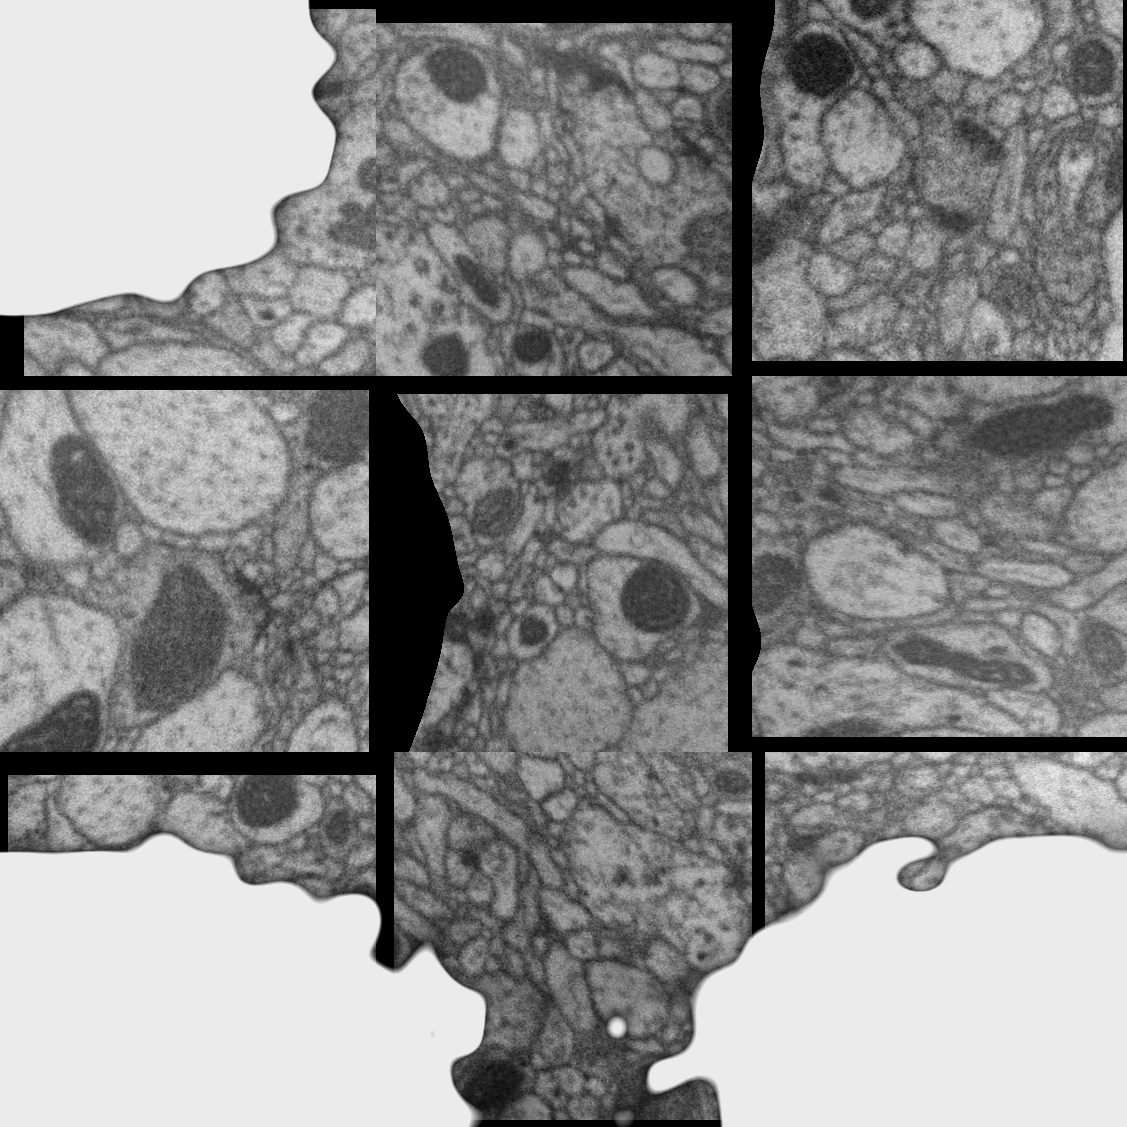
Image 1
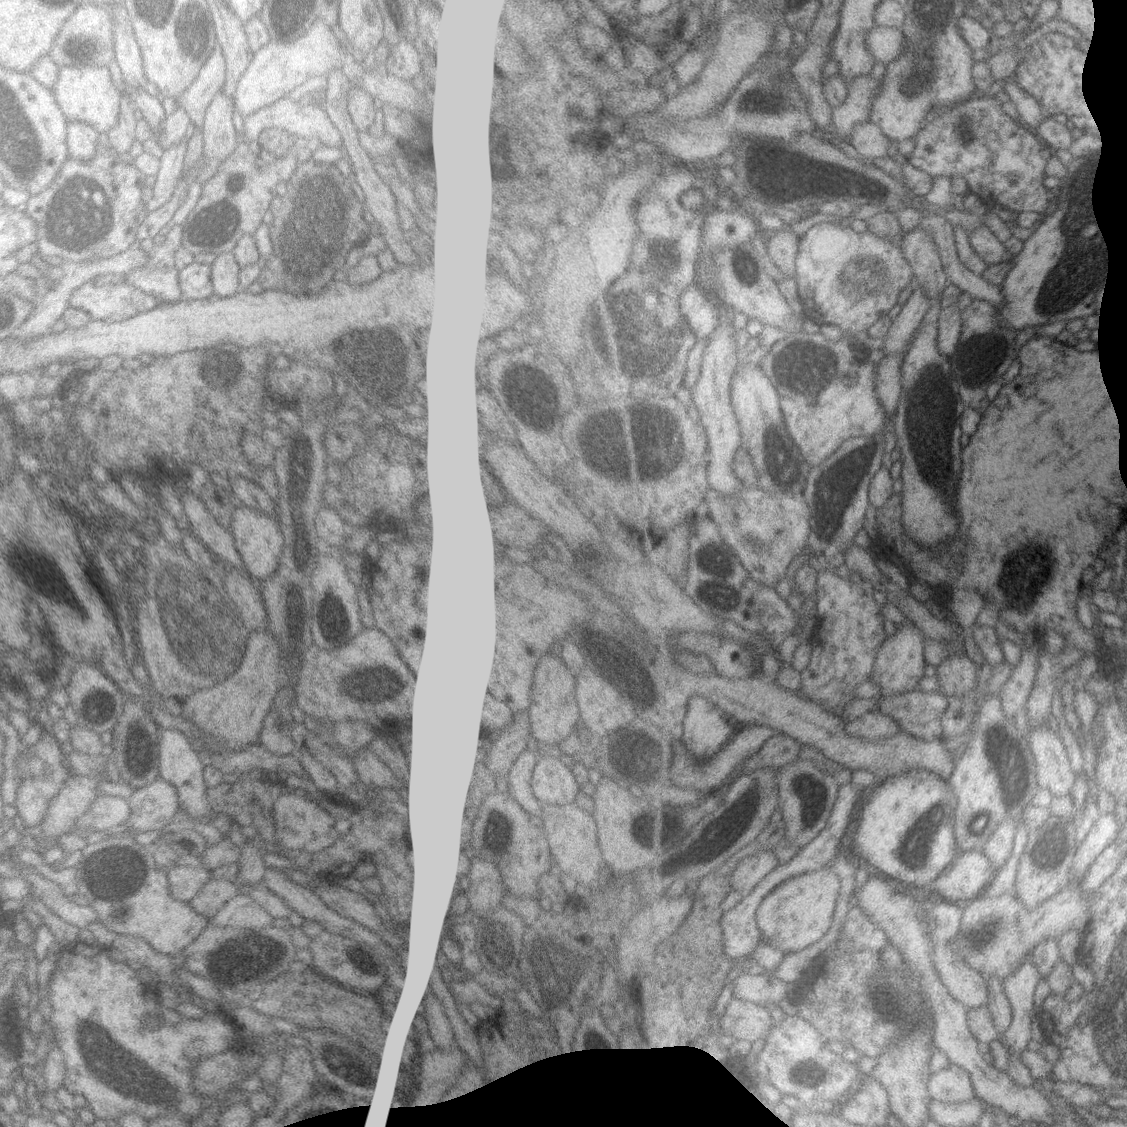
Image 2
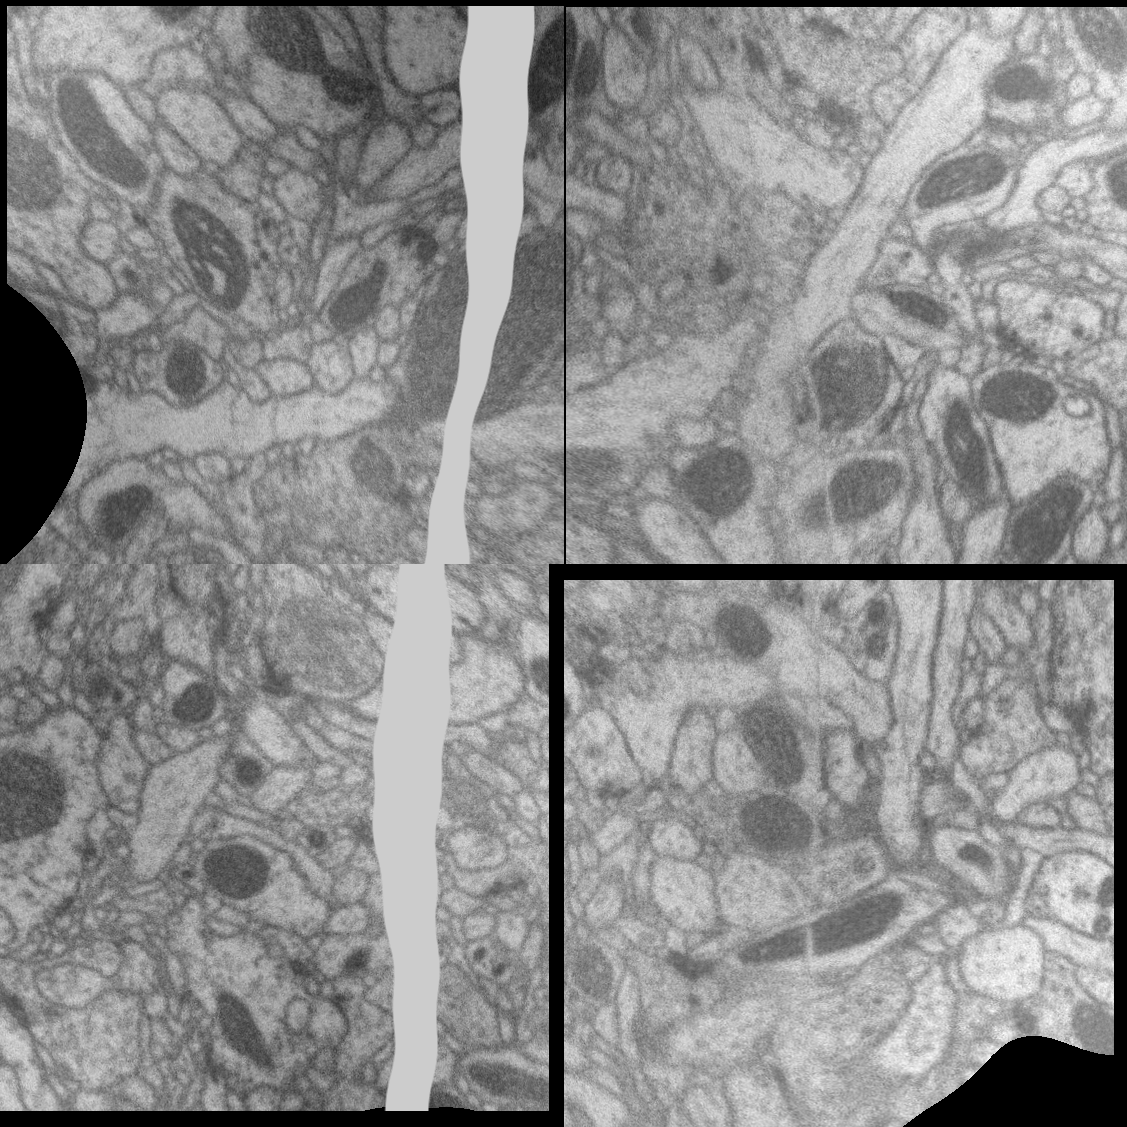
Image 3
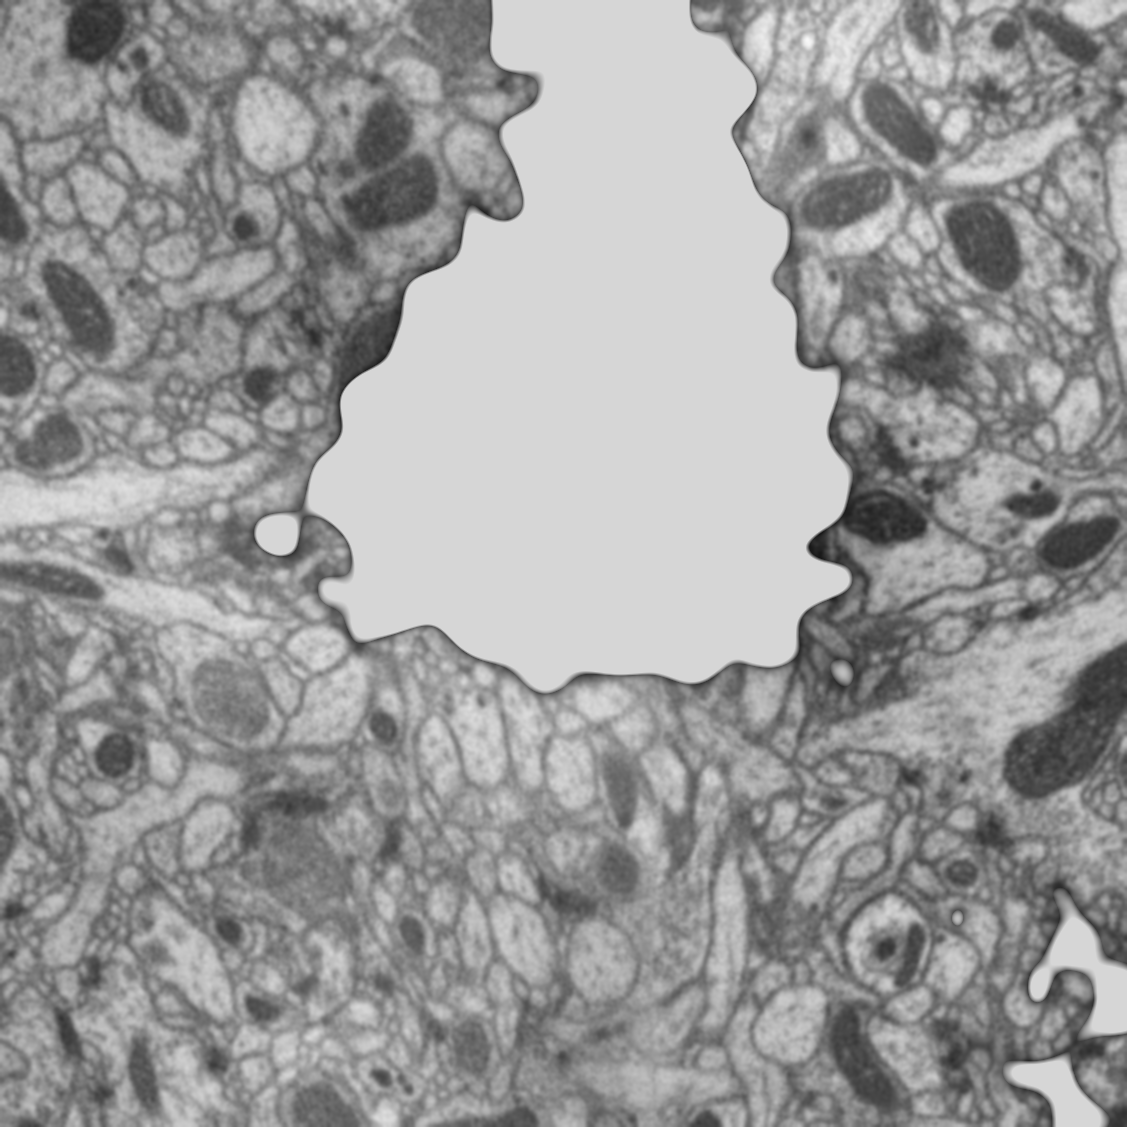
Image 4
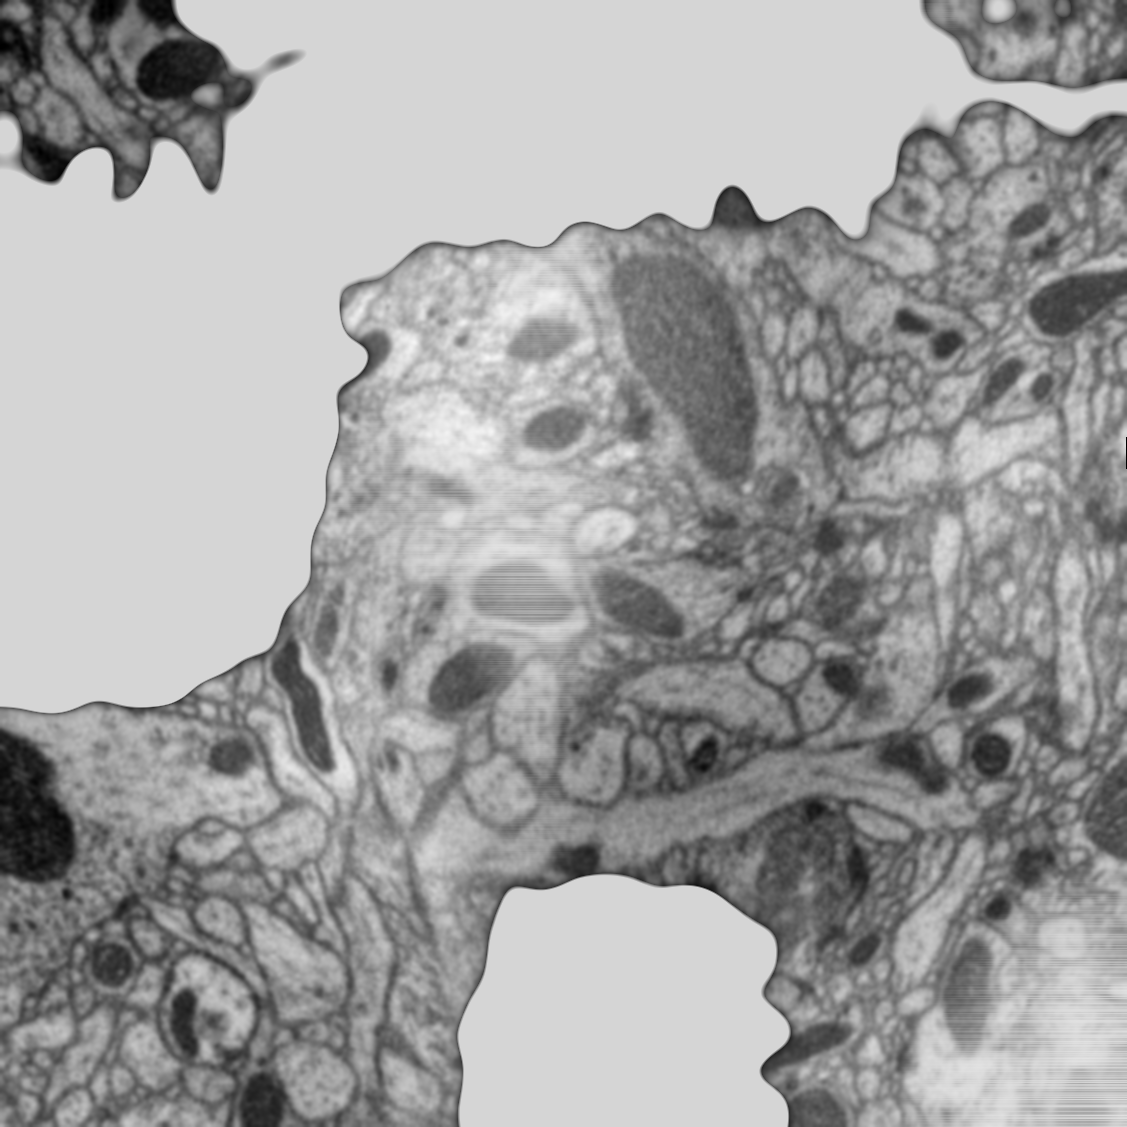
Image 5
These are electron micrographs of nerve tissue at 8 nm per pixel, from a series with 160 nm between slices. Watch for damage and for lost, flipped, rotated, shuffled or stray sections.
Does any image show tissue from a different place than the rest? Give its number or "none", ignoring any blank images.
1

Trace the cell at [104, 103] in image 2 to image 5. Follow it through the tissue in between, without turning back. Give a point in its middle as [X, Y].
[976, 143]

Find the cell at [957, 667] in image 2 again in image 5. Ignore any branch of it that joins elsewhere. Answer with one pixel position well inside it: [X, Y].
[150, 942]

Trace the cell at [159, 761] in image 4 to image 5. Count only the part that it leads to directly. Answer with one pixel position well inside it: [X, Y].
[947, 741]

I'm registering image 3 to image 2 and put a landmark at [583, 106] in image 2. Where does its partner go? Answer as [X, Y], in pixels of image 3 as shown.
[784, 188]

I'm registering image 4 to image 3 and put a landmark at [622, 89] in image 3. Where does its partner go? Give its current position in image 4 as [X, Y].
[479, 184]

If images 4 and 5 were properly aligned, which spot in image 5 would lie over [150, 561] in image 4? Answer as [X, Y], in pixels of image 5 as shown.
[931, 540]

